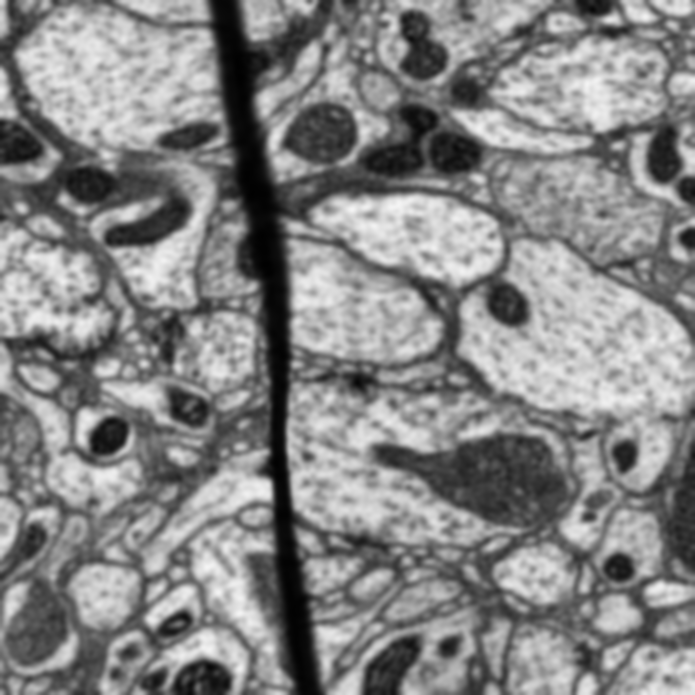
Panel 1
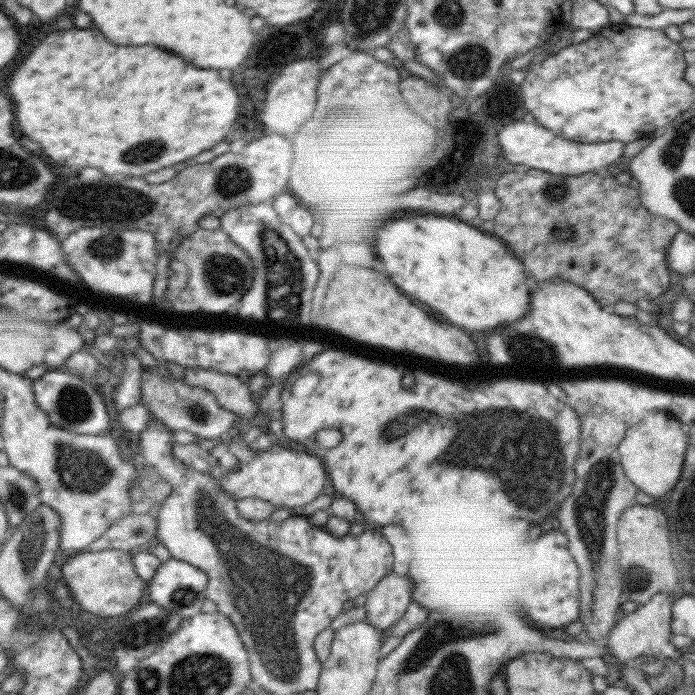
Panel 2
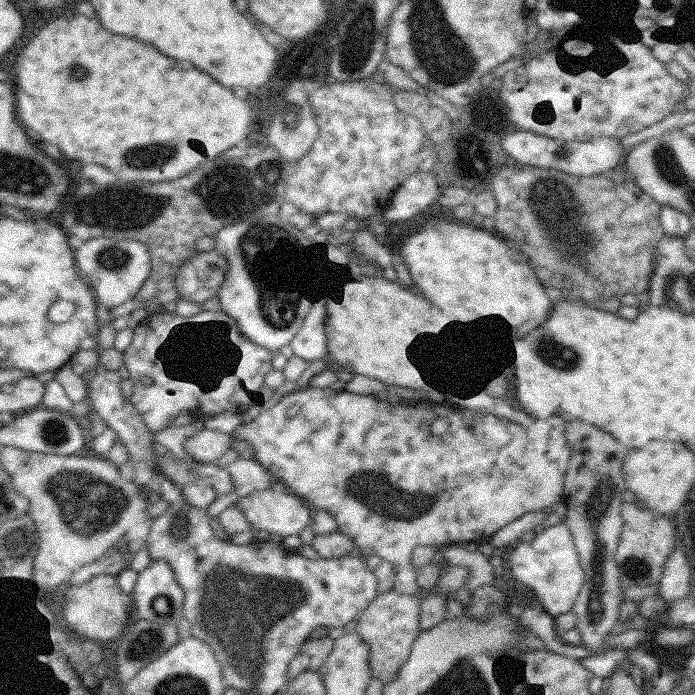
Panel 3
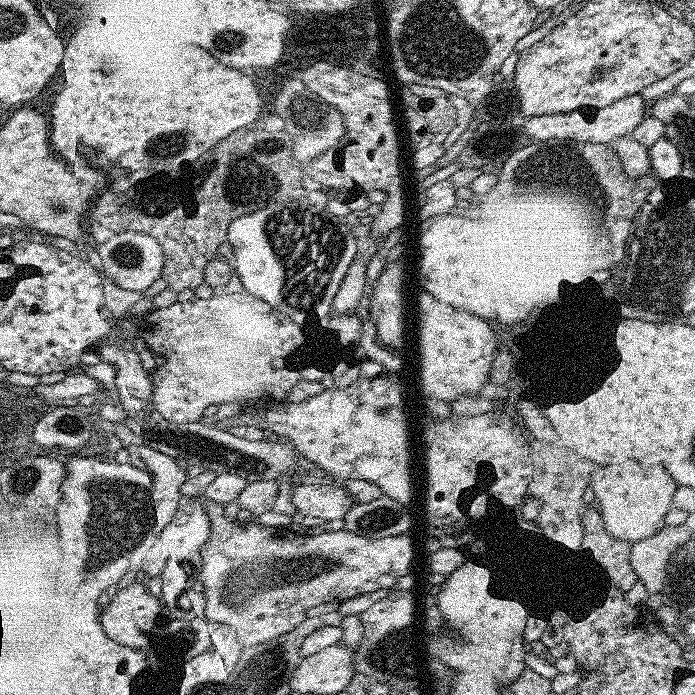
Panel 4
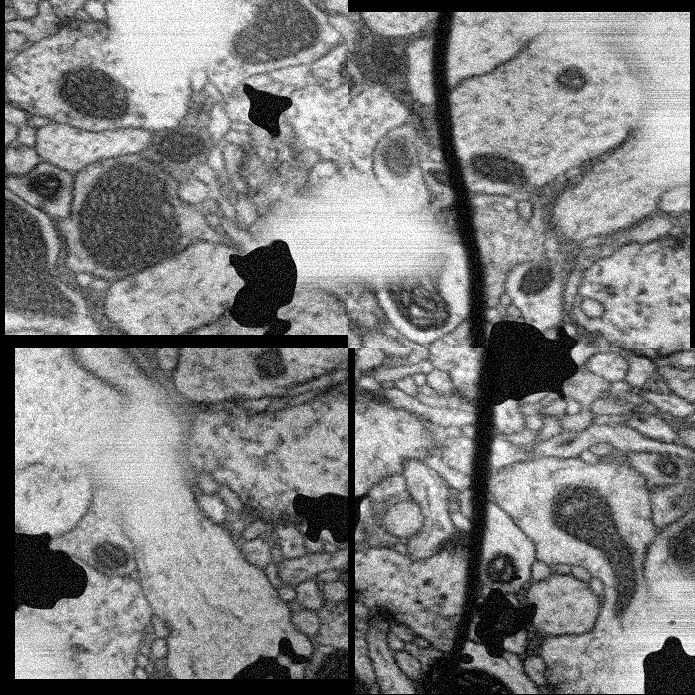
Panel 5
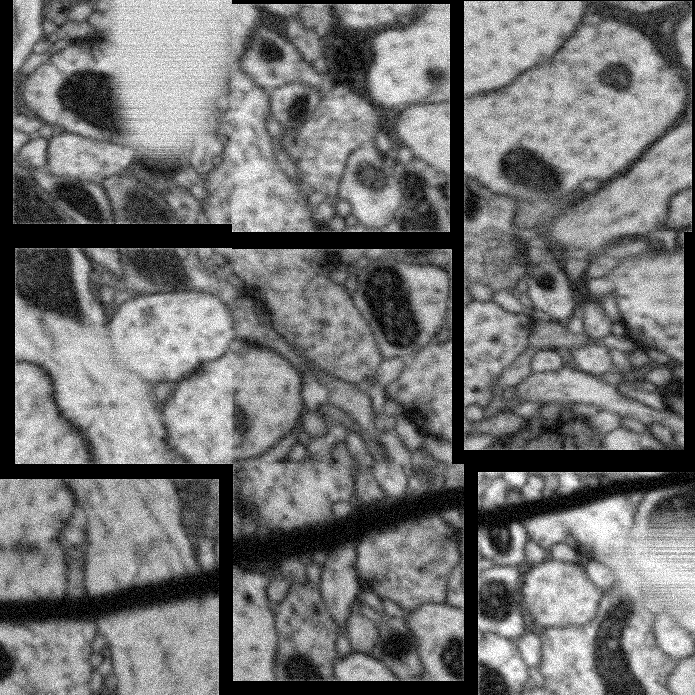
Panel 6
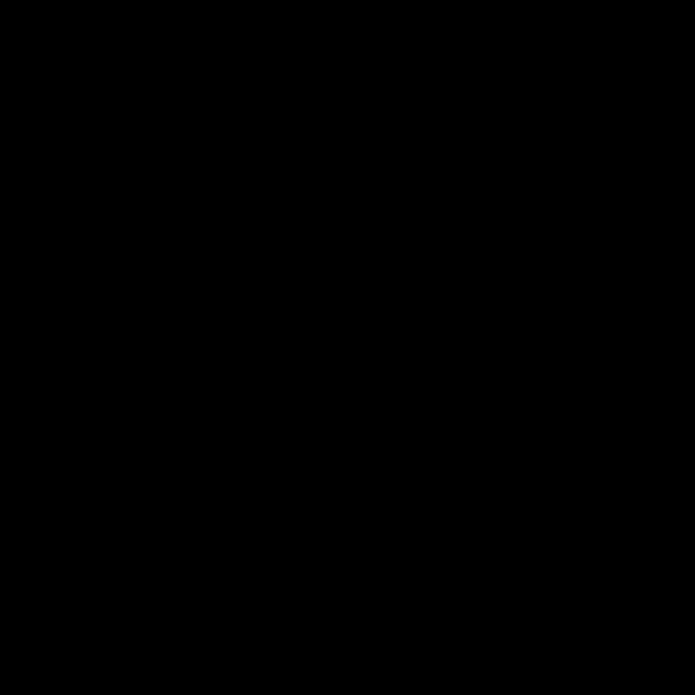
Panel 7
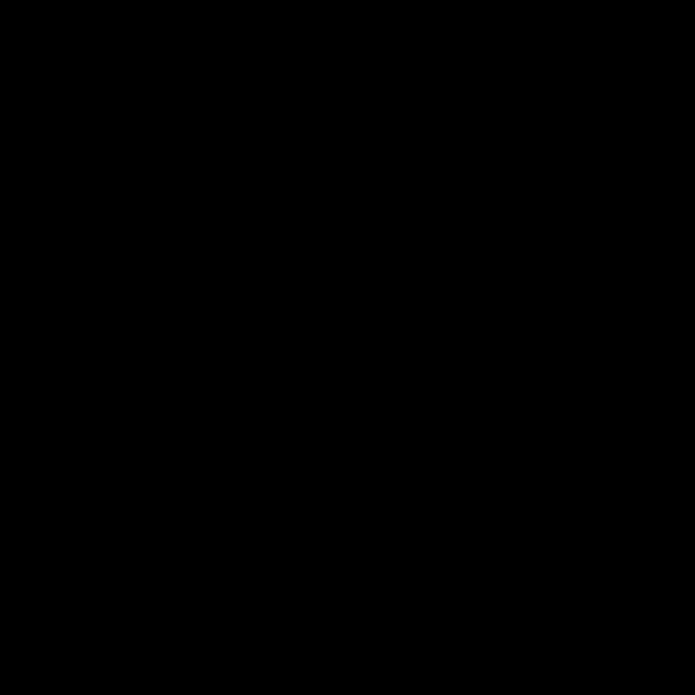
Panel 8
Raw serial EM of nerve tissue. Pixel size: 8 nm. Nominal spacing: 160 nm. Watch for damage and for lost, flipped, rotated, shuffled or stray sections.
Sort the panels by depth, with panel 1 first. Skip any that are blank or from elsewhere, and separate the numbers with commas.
1, 2, 3, 4, 5, 6

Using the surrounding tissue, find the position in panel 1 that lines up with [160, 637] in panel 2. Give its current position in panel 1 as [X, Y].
[162, 649]

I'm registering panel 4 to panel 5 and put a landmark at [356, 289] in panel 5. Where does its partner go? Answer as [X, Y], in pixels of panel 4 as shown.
[370, 256]

